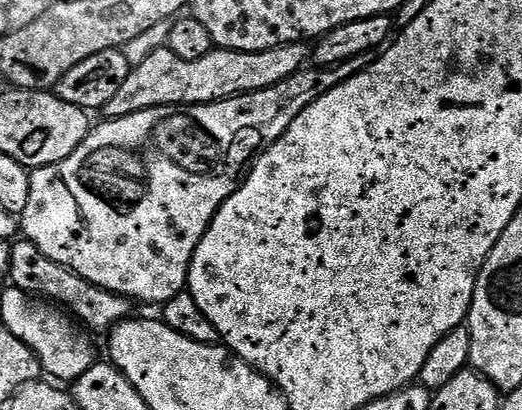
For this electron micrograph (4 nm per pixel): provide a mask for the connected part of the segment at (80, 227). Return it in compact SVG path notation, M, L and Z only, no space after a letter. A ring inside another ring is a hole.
M372 54L360 55L359 57L351 57L334 67L314 66L313 71L302 69L267 89L259 89L246 95L232 95L231 98L221 99L218 103L149 107L146 111L131 113L127 117L105 119L101 121L98 127L96 124L90 130L87 138L75 149L75 153L71 153L71 157L67 157L62 163L52 163L50 167L35 167L30 170L31 194L27 200L27 209L23 209L23 213L19 216L20 234L29 239L31 245L35 245L39 249L39 253L43 253L43 257L51 257L51 261L71 269L76 275L83 277L83 281L91 281L91 285L95 285L99 289L107 289L134 304L154 303L154 305L160 305L171 301L171 297L175 297L180 291L186 290L189 281L189 266L199 241L205 236L205 231L211 225L217 210L236 193L253 160L261 152L266 151L272 143L279 141L279 137L283 137L283 133L287 133L291 121L295 121L295 117L299 117L299 113L303 113L303 109L310 107L319 97L323 97L343 81L347 81L353 75L358 75L360 71L367 70L373 60Z

